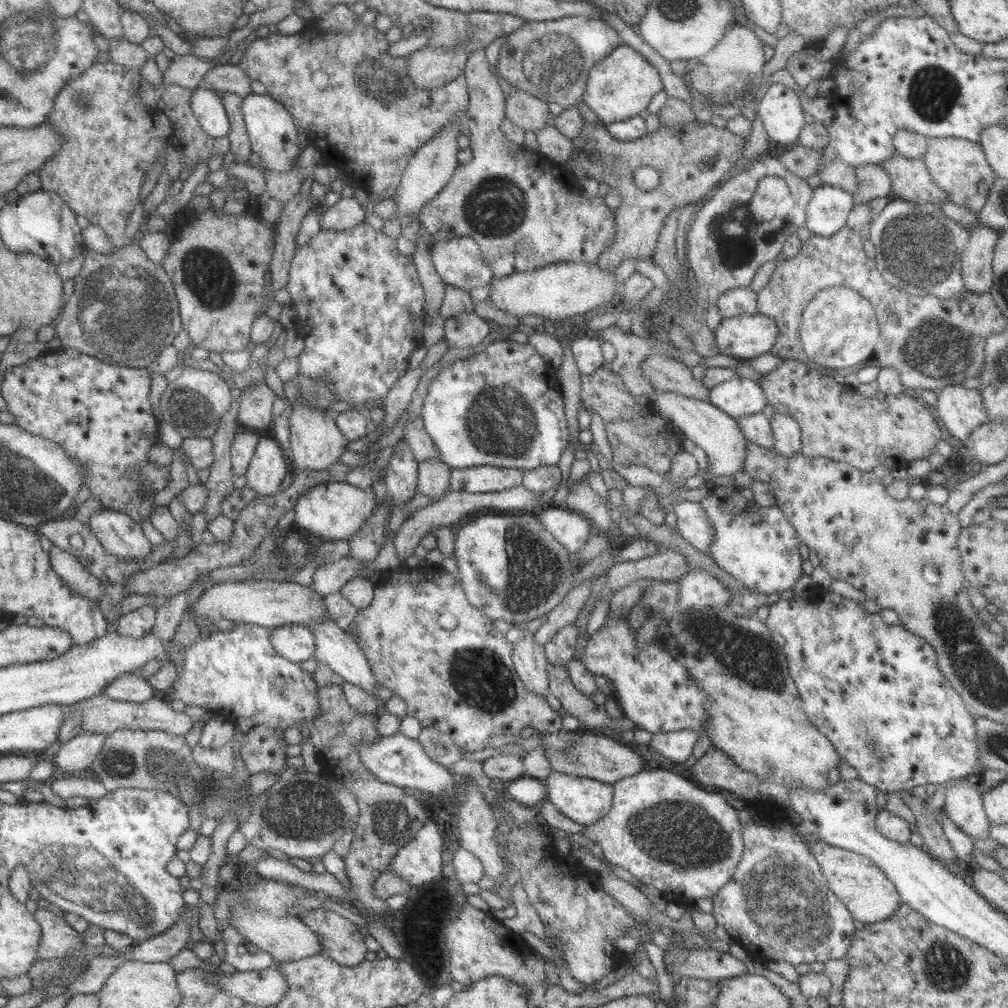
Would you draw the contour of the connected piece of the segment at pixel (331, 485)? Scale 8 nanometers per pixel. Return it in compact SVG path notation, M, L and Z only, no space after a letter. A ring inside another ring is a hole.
M343 480L337 482L317 481L311 490L297 497L293 508L295 511L293 527L306 530L328 545L336 541L349 542L351 536L355 536L355 532L365 526L365 520L371 514L375 514L377 508L379 508L379 504L377 504L371 488L355 488Z

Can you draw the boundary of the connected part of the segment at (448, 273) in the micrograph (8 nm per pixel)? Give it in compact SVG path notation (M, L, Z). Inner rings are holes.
M458 236L445 242L433 242L430 257L438 277L453 288L469 291L475 286L485 286L492 279L491 267L483 258L477 243L470 236Z

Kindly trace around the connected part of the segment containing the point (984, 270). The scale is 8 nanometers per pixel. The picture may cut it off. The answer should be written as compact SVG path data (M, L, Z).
M977 225L969 234L960 256L960 275L965 291L987 293L992 285L992 254L999 232Z

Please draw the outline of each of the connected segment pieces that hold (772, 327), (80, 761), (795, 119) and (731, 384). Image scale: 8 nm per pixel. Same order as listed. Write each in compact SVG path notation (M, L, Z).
M756 313L723 318L713 334L718 354L739 360L769 353L777 340L778 328L773 319Z
M81 731L68 740L60 743L54 752L53 762L66 776L81 775L89 771L90 764L100 751L107 734Z
M771 84L757 103L755 112L760 116L762 126L771 143L796 144L801 129L806 125L797 92L785 88L783 84Z
M740 376L710 388L705 401L734 419L761 413L761 409L766 404L760 384Z

